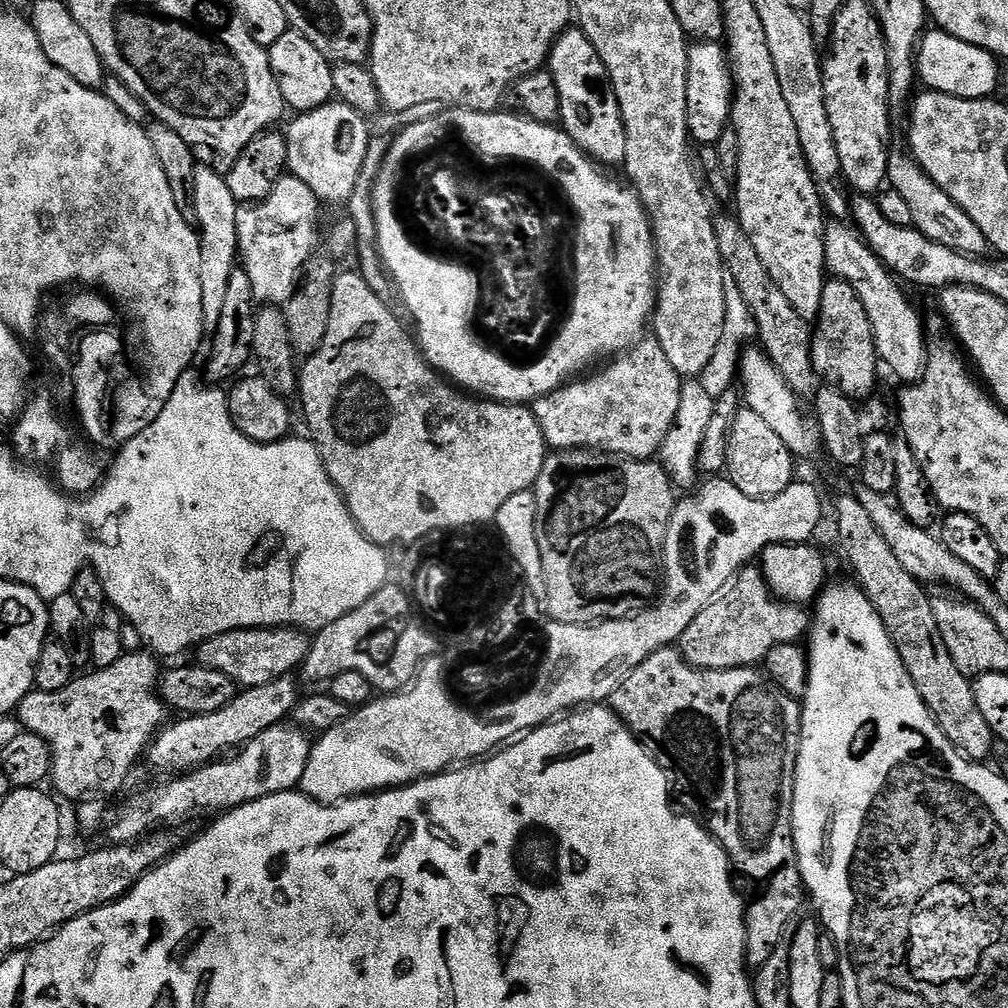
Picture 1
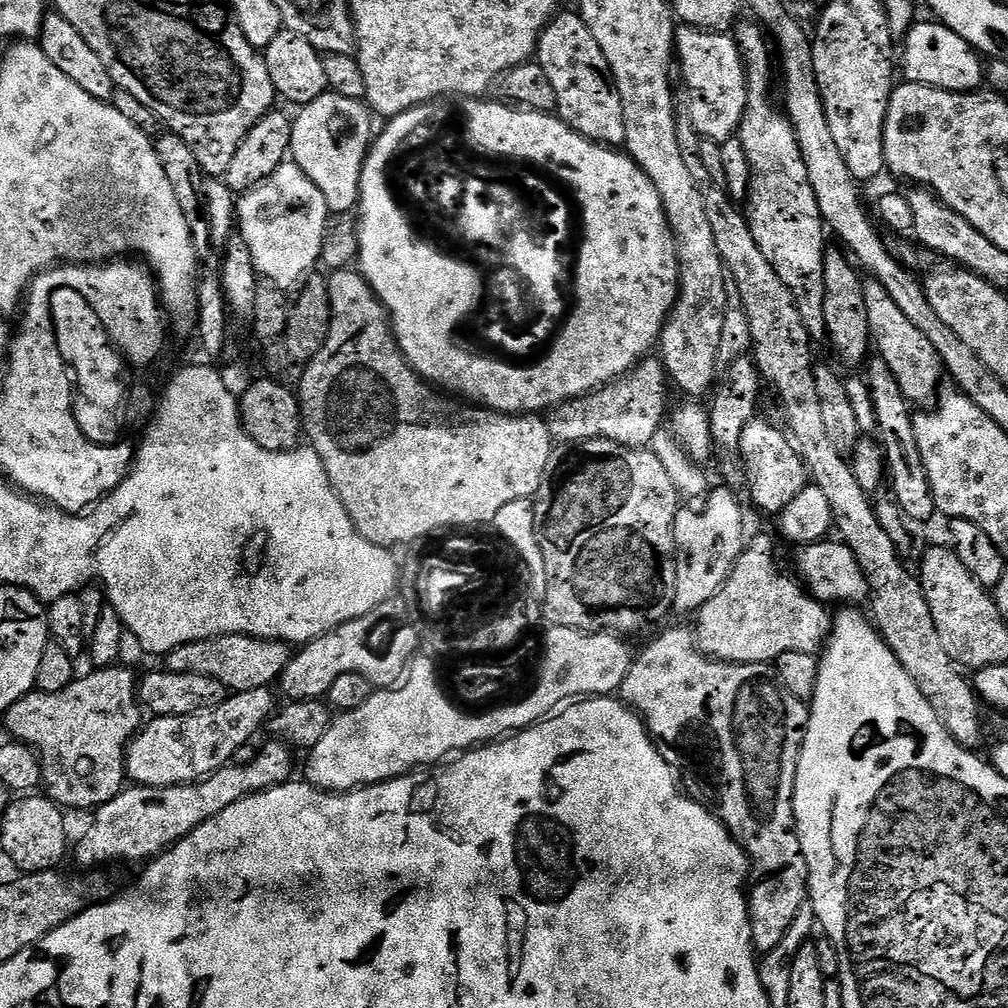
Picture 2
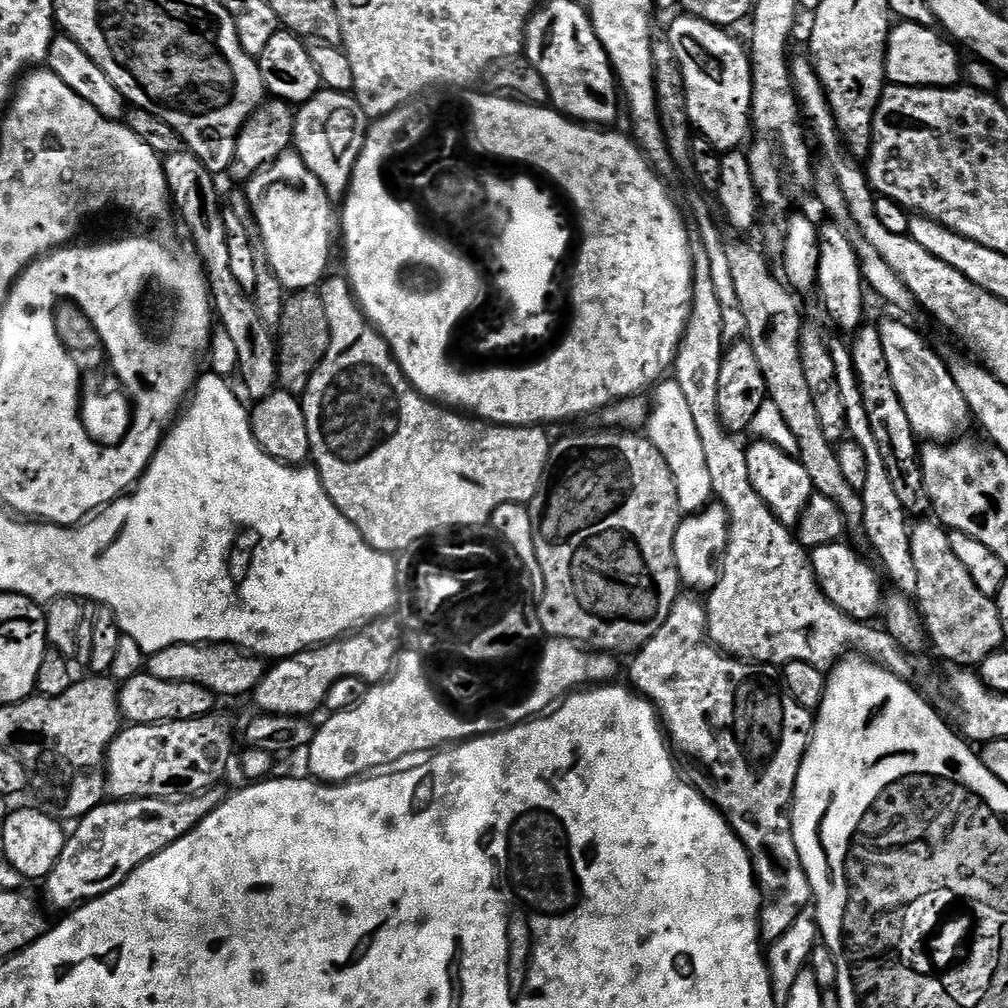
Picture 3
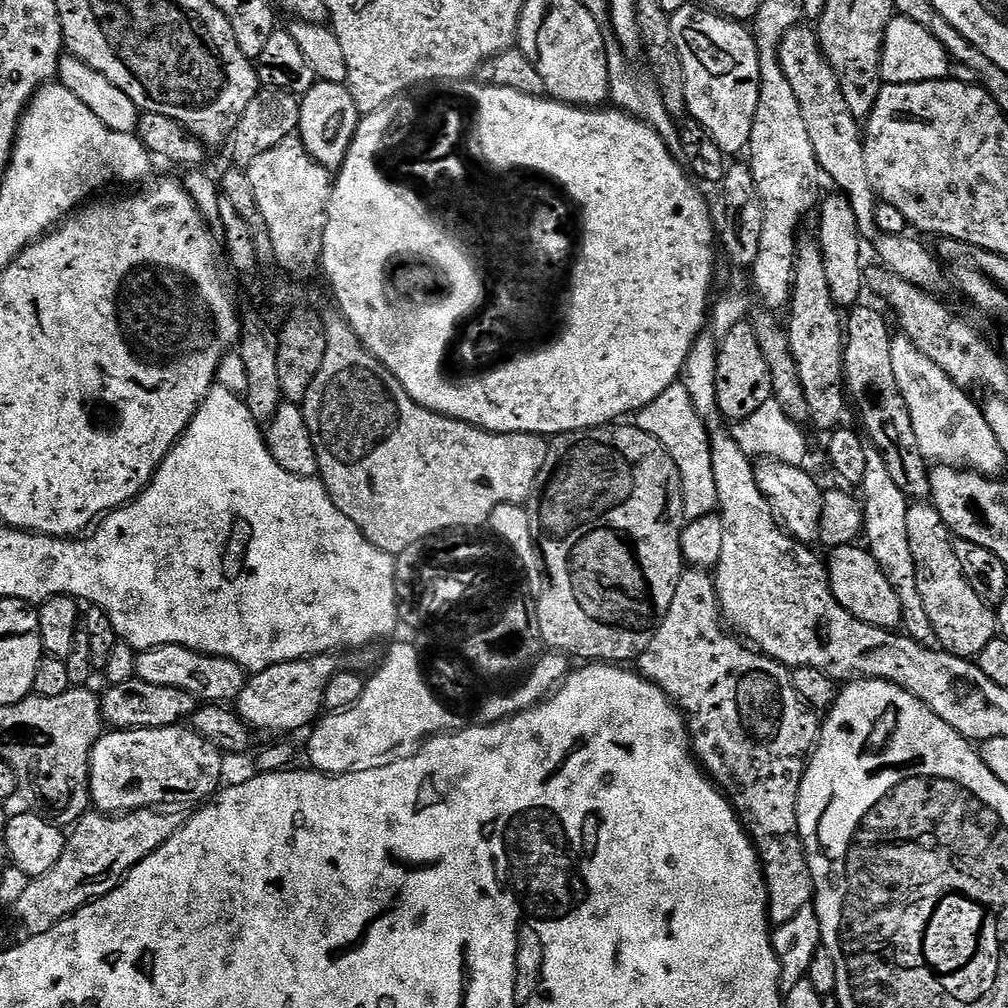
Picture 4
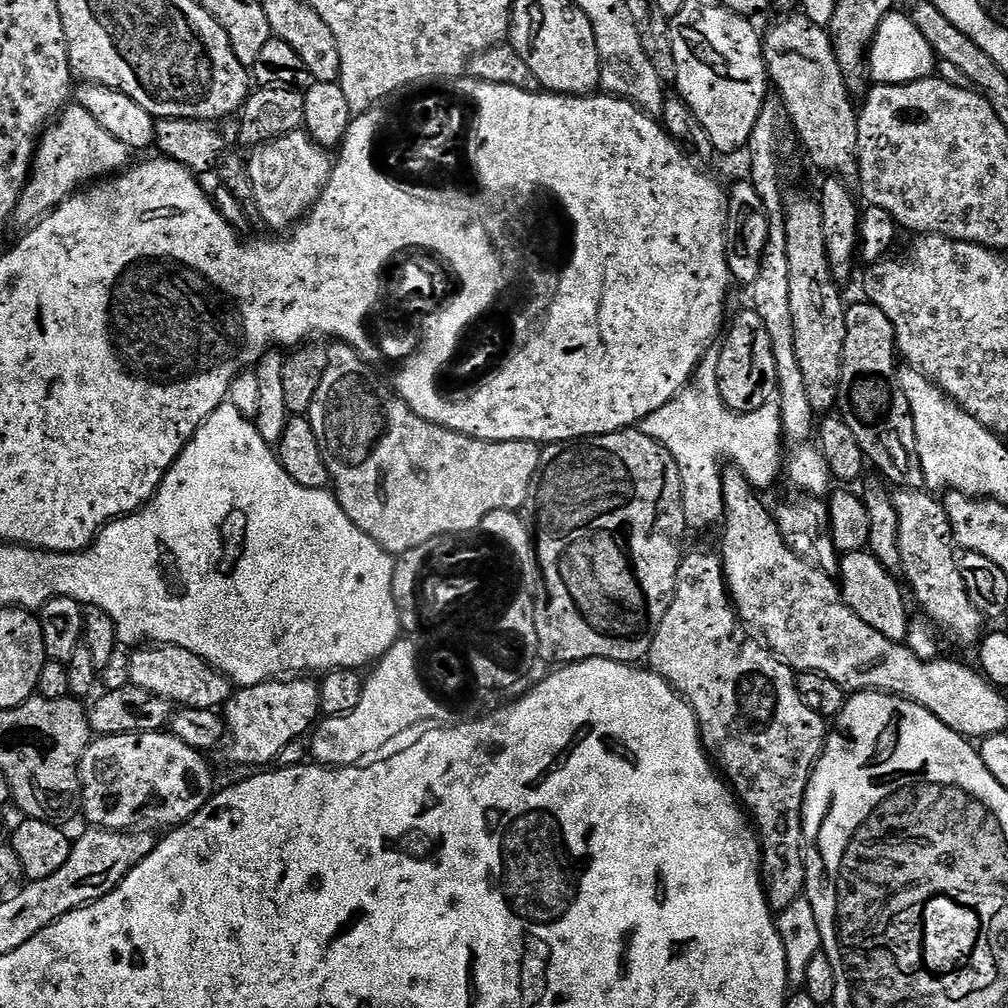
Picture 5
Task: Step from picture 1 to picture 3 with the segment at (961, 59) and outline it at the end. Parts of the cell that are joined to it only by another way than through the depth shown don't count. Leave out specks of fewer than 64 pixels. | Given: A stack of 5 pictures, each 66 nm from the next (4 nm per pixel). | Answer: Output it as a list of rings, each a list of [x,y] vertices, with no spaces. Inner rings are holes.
[[[897,23],[889,32],[885,79],[891,84],[915,88],[949,88],[961,83],[962,64],[956,53],[957,45],[937,29],[918,26],[917,23]]]

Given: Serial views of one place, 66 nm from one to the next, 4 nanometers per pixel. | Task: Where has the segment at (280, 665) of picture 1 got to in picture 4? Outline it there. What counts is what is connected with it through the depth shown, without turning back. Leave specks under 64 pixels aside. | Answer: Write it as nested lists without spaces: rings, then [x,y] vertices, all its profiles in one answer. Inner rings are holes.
[[[167,644],[143,649],[137,655],[136,679],[154,686],[174,686],[178,690],[186,690],[200,702],[232,702],[242,694],[246,673],[242,666],[238,666],[238,662],[230,658],[208,656],[186,646]]]

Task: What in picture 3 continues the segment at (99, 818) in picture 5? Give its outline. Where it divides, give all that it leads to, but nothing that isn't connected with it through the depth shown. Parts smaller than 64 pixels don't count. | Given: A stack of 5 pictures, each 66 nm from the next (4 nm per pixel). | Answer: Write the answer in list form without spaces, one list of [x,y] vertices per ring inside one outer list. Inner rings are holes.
[[[213,714],[197,720],[133,724],[121,730],[112,740],[106,757],[106,792],[112,800],[138,798],[183,798],[219,785],[224,776],[224,763],[232,756],[232,736],[228,728]]]

